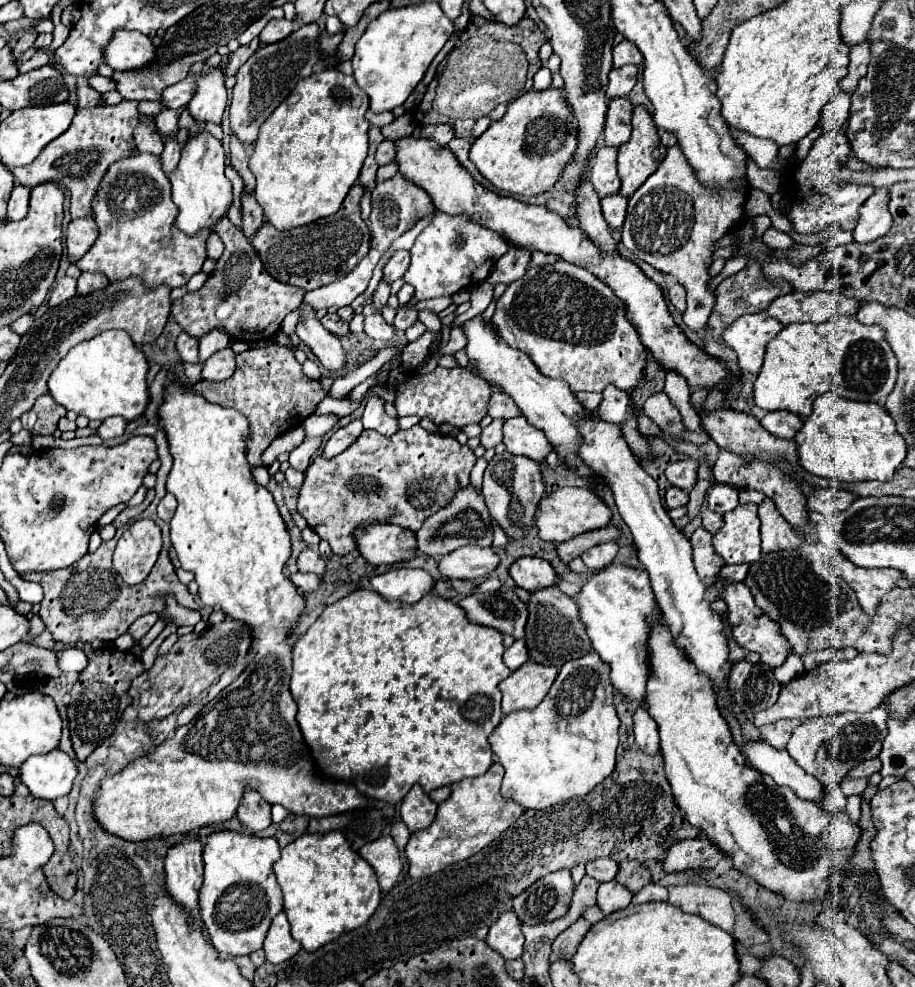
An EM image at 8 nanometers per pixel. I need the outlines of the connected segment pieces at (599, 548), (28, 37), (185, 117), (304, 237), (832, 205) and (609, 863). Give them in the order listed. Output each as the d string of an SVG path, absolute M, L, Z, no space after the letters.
M608 541L608 543L600 543L600 545L594 545L588 551L584 551L582 561L590 571L598 571L598 569L610 565L614 561L616 553L618 553L618 543Z
M24 33L24 37L20 37L18 43L16 43L16 47L12 49L12 59L18 61L20 55L34 45L34 41L36 41L36 35L34 35L34 33Z
M185 109L180 115L178 125L179 128L186 128L189 131L190 135L195 135L196 133L199 133L201 131L196 121L188 112L188 109Z
M354 185L338 213L326 219L318 219L306 227L278 231L274 225L264 223L262 229L254 235L252 245L258 251L266 271L274 279L296 285L304 291L312 291L346 277L360 263L360 259L368 255L370 245L370 231L360 217L360 197L362 187Z
M842 131L822 135L820 139L816 139L808 157L794 171L794 181L798 187L794 187L794 201L790 203L790 211L786 211L786 217L794 223L794 229L798 233L802 233L802 235L820 233L822 229L826 229L828 225L834 225L834 223L838 223L846 231L852 231L856 227L858 209L874 193L874 187L872 185L838 187L834 183L836 161L846 161L848 157L850 157L850 147L846 143L846 135Z
M594 859L590 863L586 863L586 875L588 877L594 877L596 881L604 883L604 881L612 881L618 873L618 863L612 861L612 859Z

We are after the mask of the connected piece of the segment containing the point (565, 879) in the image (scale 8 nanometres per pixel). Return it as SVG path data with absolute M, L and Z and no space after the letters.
M568 869L554 871L532 883L526 891L514 897L514 913L522 923L546 923L560 919L572 899L574 883Z

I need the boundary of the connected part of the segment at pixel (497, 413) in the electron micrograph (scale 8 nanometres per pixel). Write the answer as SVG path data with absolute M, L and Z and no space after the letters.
M492 385L492 395L490 395L490 403L488 403L488 415L490 417L504 417L510 419L514 415L520 415L516 403L496 385Z

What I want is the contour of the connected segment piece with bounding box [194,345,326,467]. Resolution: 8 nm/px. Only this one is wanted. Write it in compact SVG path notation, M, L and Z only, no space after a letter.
M280 345L252 347L236 357L236 373L220 383L200 381L194 385L194 391L204 395L208 401L222 407L232 407L242 411L250 419L250 439L248 439L248 461L252 467L262 465L262 453L266 447L282 433L302 425L302 421L314 413L316 405L326 397L320 381L306 377L302 365L296 361L294 351Z

